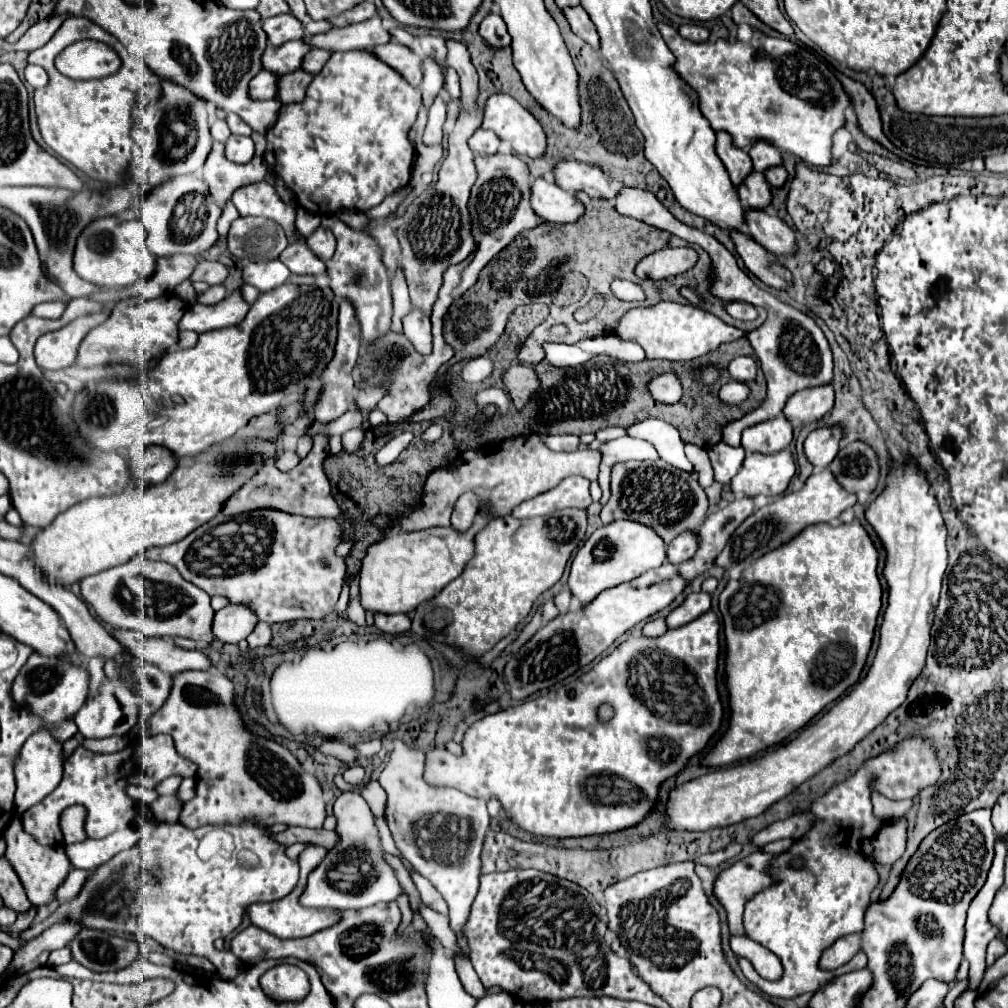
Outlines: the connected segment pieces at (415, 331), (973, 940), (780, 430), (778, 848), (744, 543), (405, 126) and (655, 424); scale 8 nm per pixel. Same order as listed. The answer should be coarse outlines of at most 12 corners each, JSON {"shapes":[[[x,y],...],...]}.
{"shapes":[[[413,310],[403,330],[419,354],[431,354],[431,322]],[[997,840],[987,882],[967,912],[965,958],[969,984],[979,988],[985,948],[997,936],[987,918],[1003,884],[1005,842]],[[783,414],[743,430],[745,452],[775,454],[793,440]],[[777,840],[763,846],[763,852],[781,852],[789,850],[795,840]],[[829,468],[759,508],[715,566],[751,564],[857,502]],[[333,52],[265,162],[311,214],[407,186],[421,92]],[[657,418],[629,426],[661,460],[693,472],[675,426]]]}

